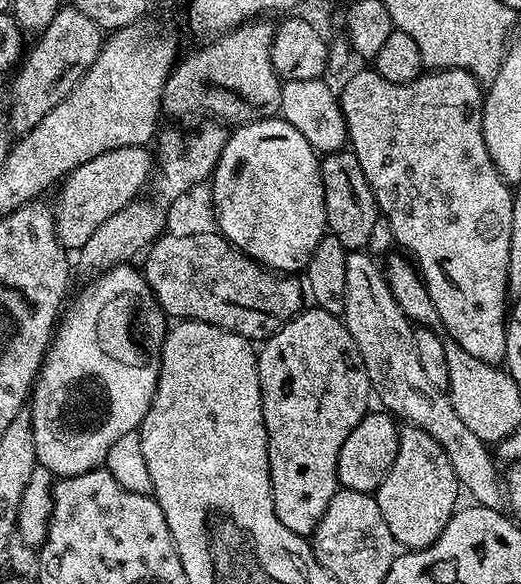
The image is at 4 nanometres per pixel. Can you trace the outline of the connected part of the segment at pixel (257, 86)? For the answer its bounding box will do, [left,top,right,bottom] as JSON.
[162,22,283,125]

